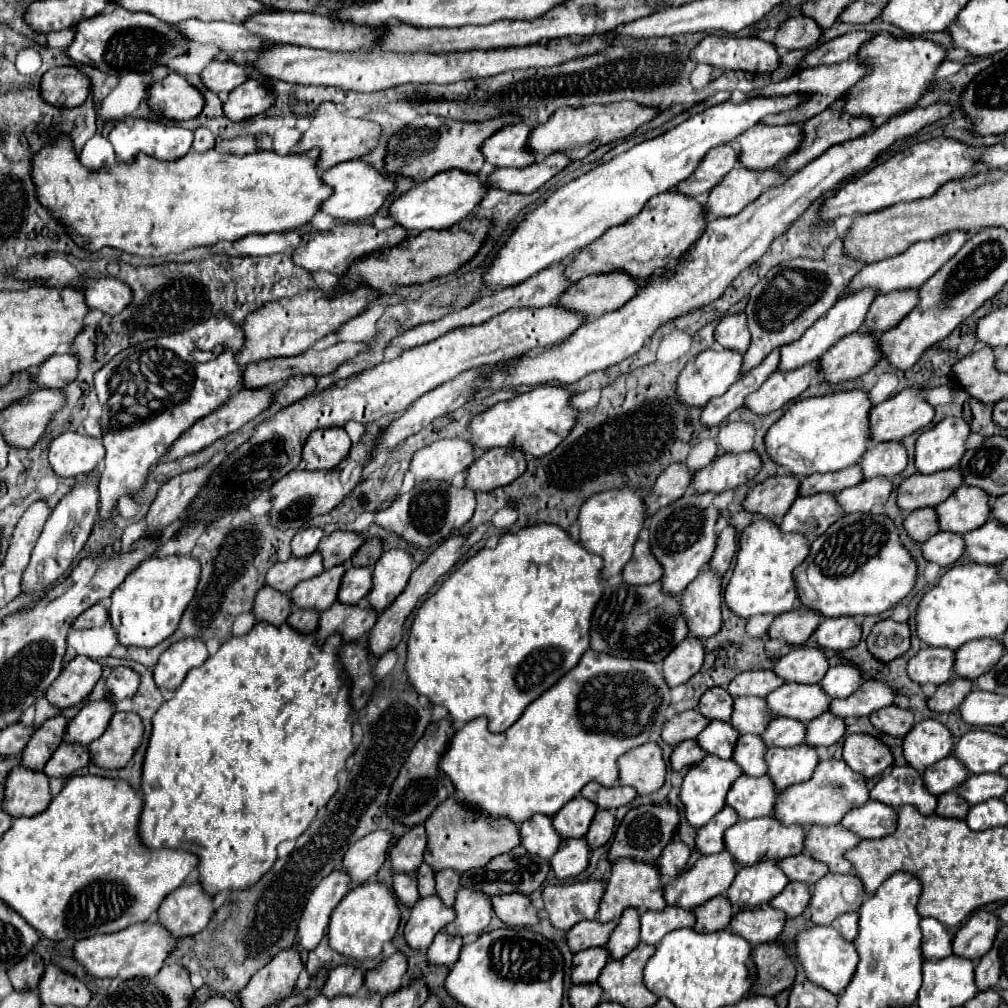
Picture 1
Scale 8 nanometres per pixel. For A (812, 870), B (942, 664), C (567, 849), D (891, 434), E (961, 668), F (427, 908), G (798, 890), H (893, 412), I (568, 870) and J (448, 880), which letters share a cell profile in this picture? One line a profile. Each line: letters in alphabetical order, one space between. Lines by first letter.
A
B
C I
D H
E
F
G
J

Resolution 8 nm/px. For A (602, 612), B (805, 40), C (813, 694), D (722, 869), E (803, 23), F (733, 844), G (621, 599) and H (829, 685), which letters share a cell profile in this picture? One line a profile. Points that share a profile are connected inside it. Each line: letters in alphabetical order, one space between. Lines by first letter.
A G
B E
C
D
F
H

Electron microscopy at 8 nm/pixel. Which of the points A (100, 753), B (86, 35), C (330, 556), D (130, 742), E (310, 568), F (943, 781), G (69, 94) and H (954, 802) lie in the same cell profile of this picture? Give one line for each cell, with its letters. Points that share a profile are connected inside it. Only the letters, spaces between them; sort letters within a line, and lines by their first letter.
A D
B
C
E
F
G
H

